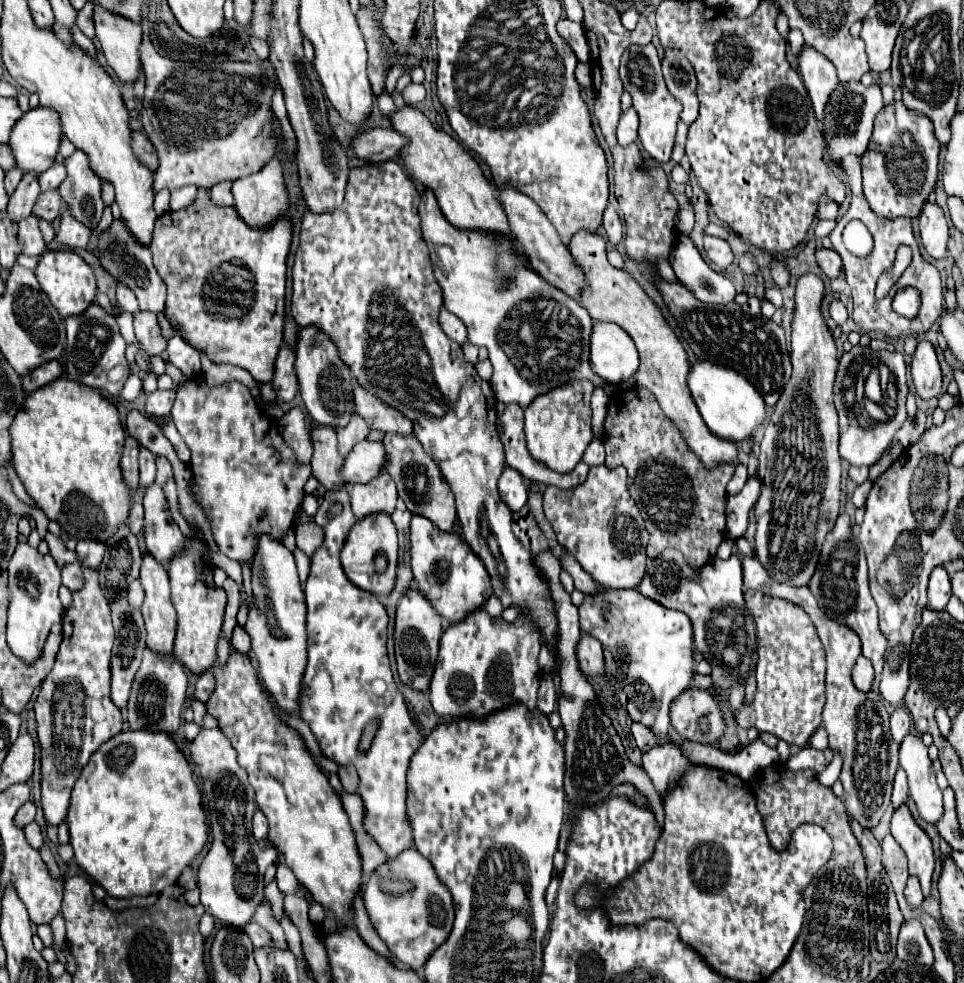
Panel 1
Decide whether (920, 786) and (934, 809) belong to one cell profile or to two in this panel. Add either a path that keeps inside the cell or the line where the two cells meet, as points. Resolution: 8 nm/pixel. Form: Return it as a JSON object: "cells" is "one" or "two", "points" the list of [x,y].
{"cells":"one","points":[[926,800]]}

